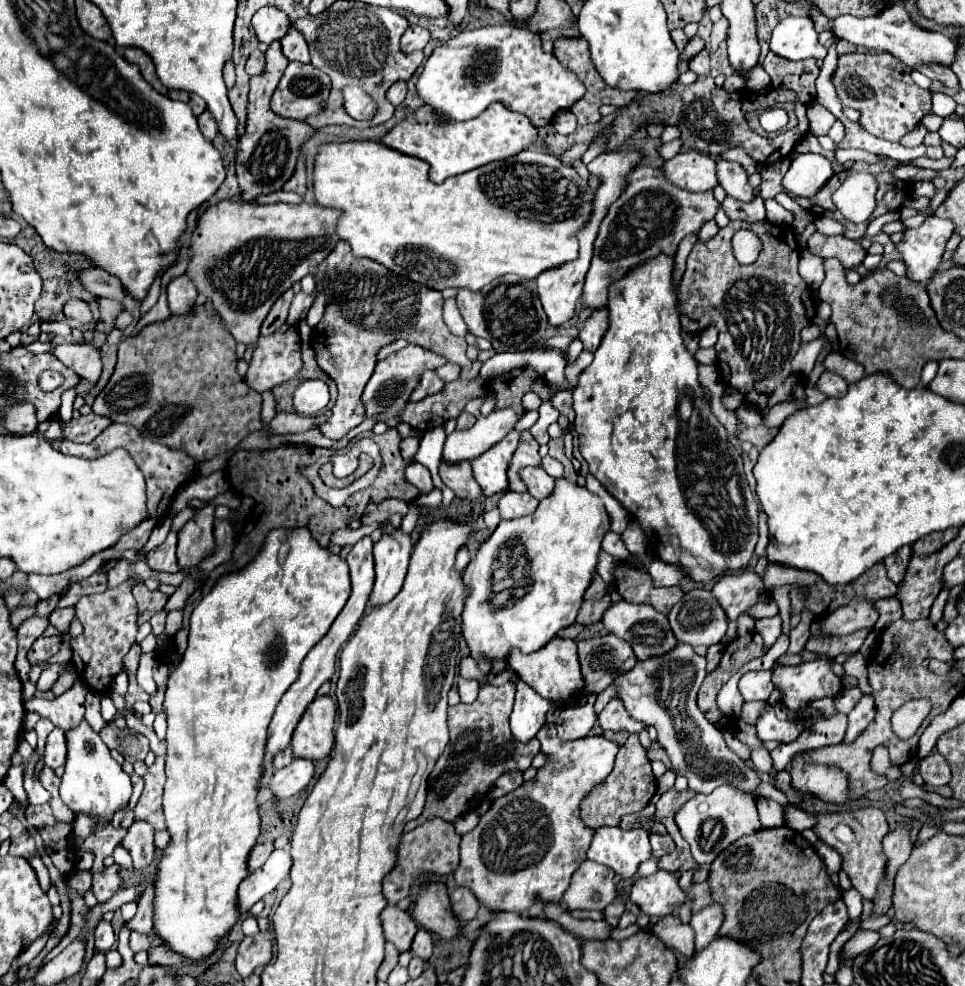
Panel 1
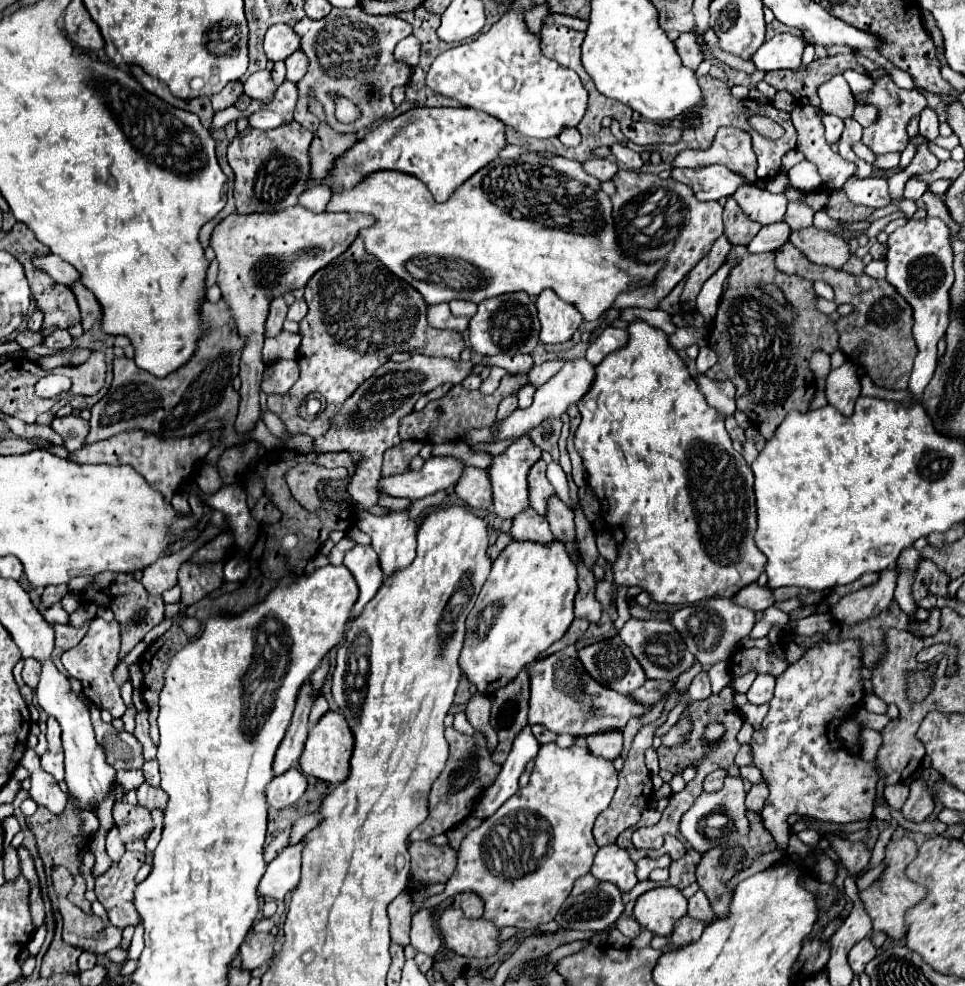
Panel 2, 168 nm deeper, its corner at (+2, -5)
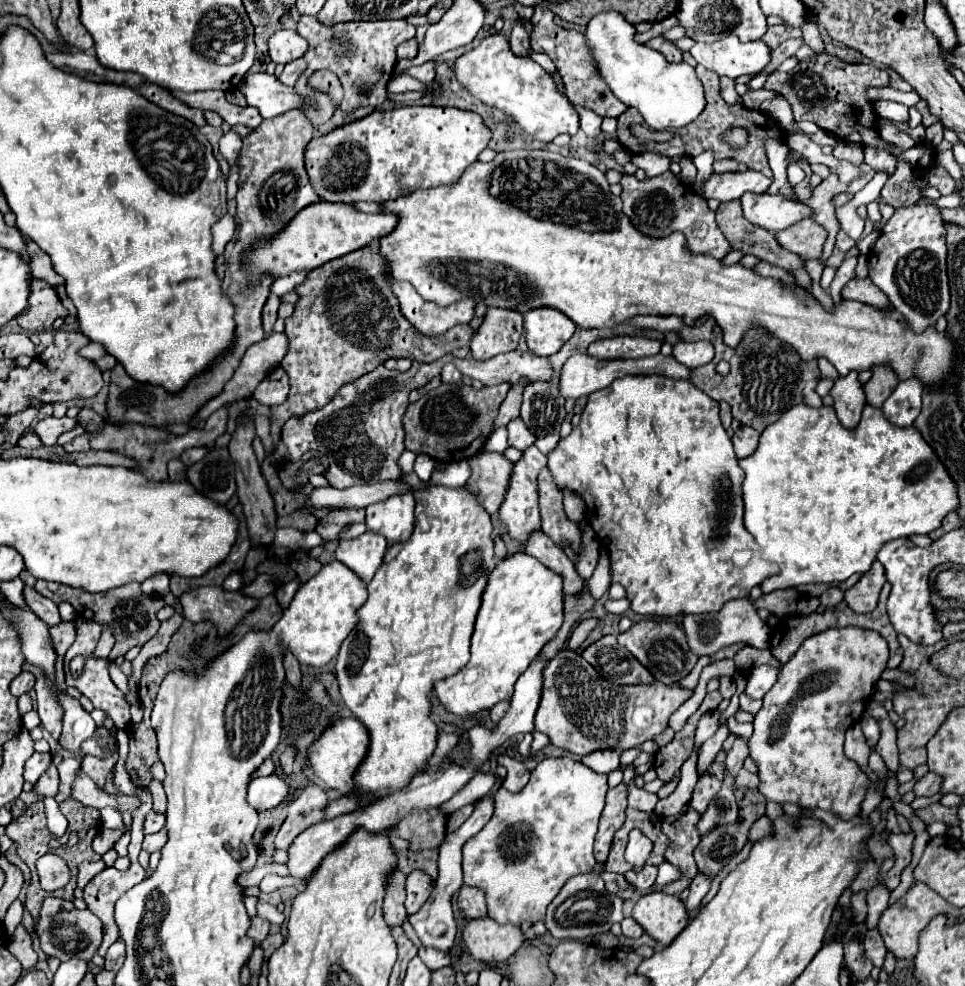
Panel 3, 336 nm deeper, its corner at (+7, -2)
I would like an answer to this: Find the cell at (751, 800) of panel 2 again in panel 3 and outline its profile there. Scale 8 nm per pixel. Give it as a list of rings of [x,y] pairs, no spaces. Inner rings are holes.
[[[742,768],[742,770],[738,772],[738,776],[736,776],[736,786],[756,790],[756,788],[758,788],[758,776],[756,776],[756,774],[750,774],[748,770]]]

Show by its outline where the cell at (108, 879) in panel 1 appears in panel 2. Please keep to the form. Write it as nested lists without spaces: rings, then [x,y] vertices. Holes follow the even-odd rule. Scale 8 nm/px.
[[[127,851],[119,863],[115,863],[109,871],[95,879],[97,901],[105,907],[111,925],[119,929],[139,925],[139,915],[135,915],[131,895],[137,885],[135,875],[143,863],[145,863],[143,853]]]

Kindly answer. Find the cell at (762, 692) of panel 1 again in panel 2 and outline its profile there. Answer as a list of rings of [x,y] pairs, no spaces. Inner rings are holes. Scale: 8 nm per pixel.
[[[757,675],[757,679],[753,681],[747,699],[749,703],[761,705],[761,703],[769,703],[773,697],[773,689],[775,689],[775,677],[773,675]]]

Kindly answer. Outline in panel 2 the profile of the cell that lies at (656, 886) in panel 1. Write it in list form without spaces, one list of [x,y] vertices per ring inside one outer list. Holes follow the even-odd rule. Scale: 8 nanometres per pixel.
[[[657,887],[643,893],[633,909],[639,925],[661,937],[669,937],[675,921],[683,915],[687,915],[687,899],[675,887]]]

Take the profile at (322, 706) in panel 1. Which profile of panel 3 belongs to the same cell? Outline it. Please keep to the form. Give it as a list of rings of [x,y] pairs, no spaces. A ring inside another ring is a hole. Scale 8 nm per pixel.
[[[354,716],[350,718],[338,718],[334,724],[330,724],[330,728],[326,728],[308,748],[308,764],[310,770],[314,772],[314,776],[324,782],[328,788],[338,790],[340,794],[350,794],[354,790],[352,786],[352,776],[358,768],[358,764],[362,762],[362,756],[366,754],[366,726],[356,720]]]

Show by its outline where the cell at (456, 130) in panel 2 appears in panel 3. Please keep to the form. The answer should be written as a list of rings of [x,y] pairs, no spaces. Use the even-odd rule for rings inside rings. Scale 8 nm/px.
[[[406,106],[390,112],[374,110],[366,118],[336,128],[326,136],[314,136],[306,146],[306,170],[312,180],[316,194],[326,202],[382,202],[408,196],[416,190],[428,190],[436,186],[456,184],[466,168],[470,168],[478,154],[488,146],[492,138],[490,128],[484,124],[482,116],[458,108],[440,108],[440,106]]]

